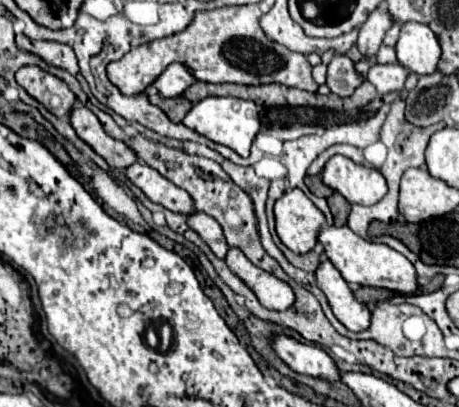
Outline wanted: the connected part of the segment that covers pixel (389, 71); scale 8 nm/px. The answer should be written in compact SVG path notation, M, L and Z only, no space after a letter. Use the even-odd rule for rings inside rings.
M374 64L370 66L366 78L378 90L378 94L388 94L394 90L402 90L408 78L408 70L402 64Z

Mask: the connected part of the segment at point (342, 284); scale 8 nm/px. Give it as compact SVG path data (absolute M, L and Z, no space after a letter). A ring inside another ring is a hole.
M322 256L322 262L316 270L318 288L326 294L328 304L334 312L334 316L352 332L362 332L370 326L370 310L366 304L358 302L354 292L350 290L348 282L342 278L340 270Z

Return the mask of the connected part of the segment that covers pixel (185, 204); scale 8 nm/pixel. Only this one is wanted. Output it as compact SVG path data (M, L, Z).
M138 162L138 166L130 166L130 170L126 170L126 176L156 204L172 210L172 212L180 212L180 214L194 214L194 202L190 198L190 194L182 188L178 188L176 184L172 184L170 180L166 180L160 172L156 172L154 168L150 168L148 164Z

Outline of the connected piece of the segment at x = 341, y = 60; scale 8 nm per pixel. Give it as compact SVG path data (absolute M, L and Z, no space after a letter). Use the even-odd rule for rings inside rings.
M334 56L334 60L328 66L328 88L332 94L340 98L348 98L354 94L354 90L364 82L366 78L356 72L354 62L348 56Z

